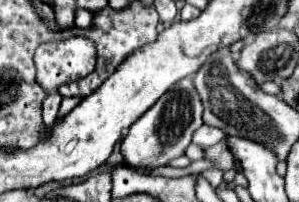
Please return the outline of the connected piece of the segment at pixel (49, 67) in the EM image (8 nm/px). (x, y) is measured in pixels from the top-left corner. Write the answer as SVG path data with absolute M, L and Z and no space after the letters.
M70 38L70 40L62 40L62 42L46 42L46 44L38 46L34 64L36 64L36 82L44 90L48 90L46 92L48 96L42 102L42 118L44 118L44 124L48 128L52 128L52 124L56 122L58 106L60 106L60 102L62 101L62 96L59 95L58 88L62 84L66 84L66 82L80 80L88 72L92 72L92 68L96 66L96 48L92 46L92 42L88 38Z

